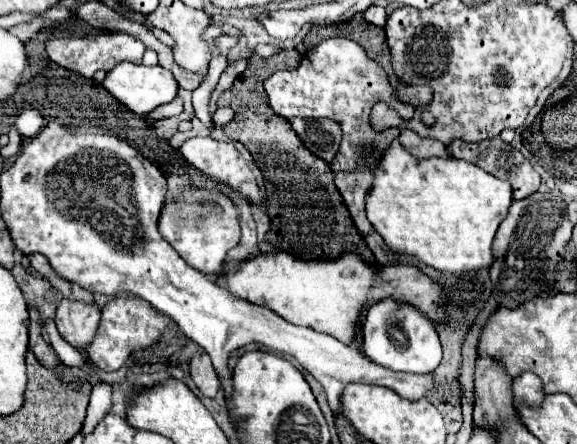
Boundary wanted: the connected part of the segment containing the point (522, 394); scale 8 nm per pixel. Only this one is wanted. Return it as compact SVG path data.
M525 372L513 380L513 398L517 398L517 402L523 400L525 404L539 404L543 396L541 380L535 374Z

